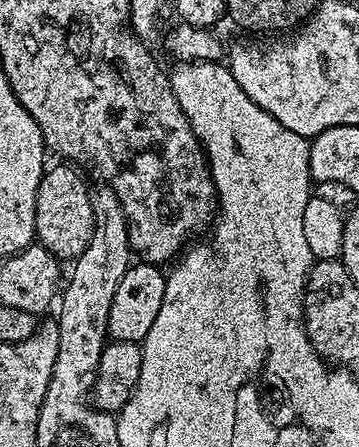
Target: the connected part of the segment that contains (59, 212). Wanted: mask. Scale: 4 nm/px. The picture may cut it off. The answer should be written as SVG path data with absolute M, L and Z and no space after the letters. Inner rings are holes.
M62 165L66 167L51 166L45 172L38 186L36 193L36 225L34 233L37 242L44 249L48 249L59 261L73 261L78 258L80 253L84 253L86 246L92 241L92 233L94 232L94 214L92 213L92 201L90 200L90 191L86 183L77 175L75 168L70 165Z

